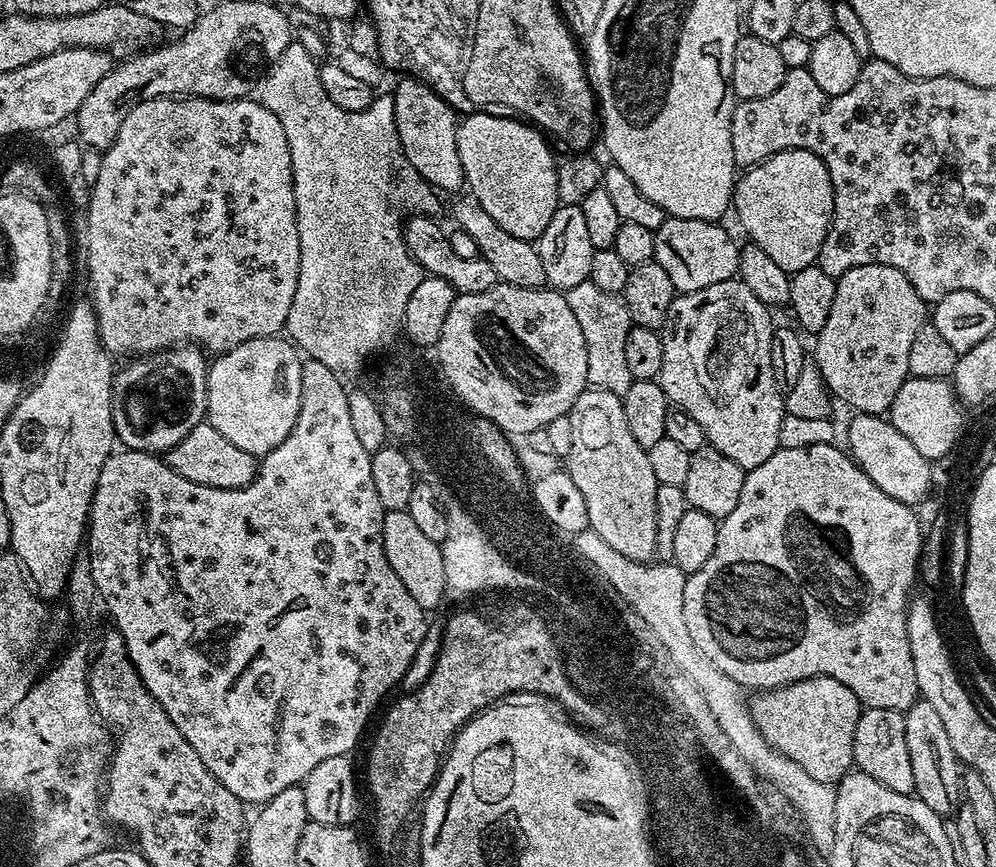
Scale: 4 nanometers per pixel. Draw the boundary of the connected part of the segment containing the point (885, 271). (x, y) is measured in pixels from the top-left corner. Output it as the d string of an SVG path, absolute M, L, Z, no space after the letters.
M881 264L846 270L836 281L830 318L814 336L814 361L827 391L849 404L853 413L887 413L894 394L909 379L910 345L925 322L926 302L902 270Z

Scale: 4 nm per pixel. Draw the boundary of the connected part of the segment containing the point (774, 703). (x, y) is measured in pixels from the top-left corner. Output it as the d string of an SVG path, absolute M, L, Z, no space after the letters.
M815 676L793 684L783 684L781 688L760 690L753 696L756 697L753 700L751 697L750 700L752 721L756 723L762 738L774 751L800 764L802 769L810 774L810 778L817 779L818 782L835 785L843 776L848 775L854 764L854 730L858 726L862 705L854 693L842 686L842 682L834 678Z

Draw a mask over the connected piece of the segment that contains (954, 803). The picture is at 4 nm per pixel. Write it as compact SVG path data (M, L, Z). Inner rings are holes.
M917 698L903 713L903 718L906 726L906 750L910 754L910 766L914 770L915 795L941 818L948 818L948 815L951 817L962 804L962 764L956 759L954 746L950 746L950 738L940 715L934 711L934 706L930 706L930 702Z

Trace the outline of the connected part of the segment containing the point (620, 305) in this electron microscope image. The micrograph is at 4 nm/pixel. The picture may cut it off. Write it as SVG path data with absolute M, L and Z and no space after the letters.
M591 281L574 286L565 291L567 305L574 313L578 326L582 329L586 339L587 350L587 378L591 387L606 389L623 398L632 385L632 375L627 369L626 361L626 334L632 327L628 308L620 296L606 294Z

